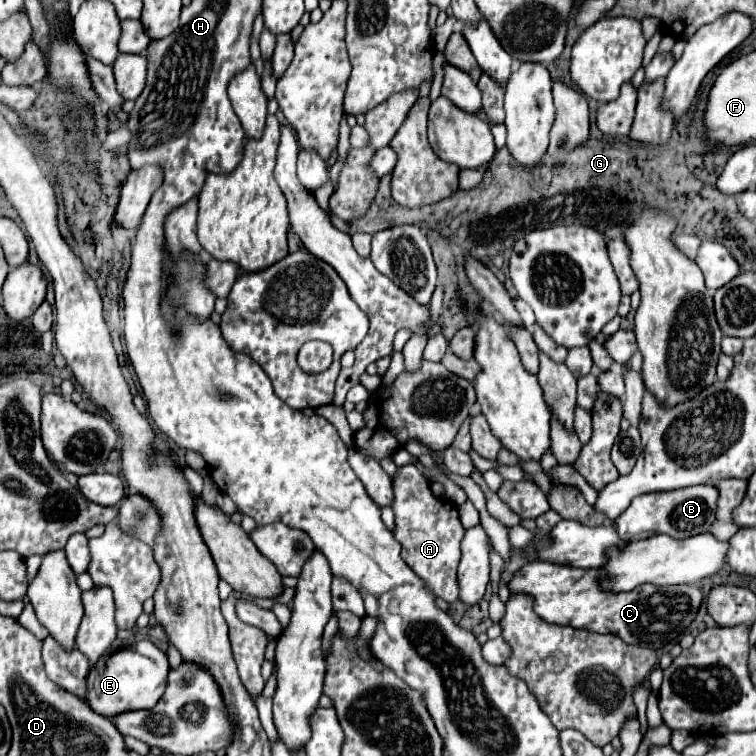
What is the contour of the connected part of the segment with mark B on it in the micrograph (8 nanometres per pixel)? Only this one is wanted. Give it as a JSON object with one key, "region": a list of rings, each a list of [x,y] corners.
{"region":[[[692,485],[674,491],[644,493],[634,497],[630,507],[620,513],[620,517],[612,519],[612,525],[622,541],[644,539],[652,533],[666,533],[674,539],[688,539],[710,529],[716,515],[716,497],[718,493],[714,485]]]}

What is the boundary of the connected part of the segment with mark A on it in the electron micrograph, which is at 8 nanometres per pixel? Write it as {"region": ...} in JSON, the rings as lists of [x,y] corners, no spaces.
{"region":[[[414,465],[398,467],[396,475],[392,477],[394,487],[394,537],[402,545],[402,559],[410,565],[410,569],[422,577],[434,595],[442,597],[448,603],[458,601],[458,579],[456,567],[460,561],[460,541],[464,537],[464,527],[458,517],[458,507],[444,499],[434,497],[430,483]]]}

